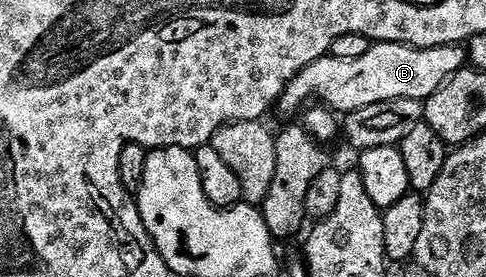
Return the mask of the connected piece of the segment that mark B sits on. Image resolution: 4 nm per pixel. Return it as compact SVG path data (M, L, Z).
M376 42L356 60L327 56L308 64L291 80L276 106L279 111L282 109L286 114L297 115L307 104L315 102L345 116L353 110L368 108L368 104L380 104L384 100L425 100L431 98L467 62L467 51L461 45L421 50L404 44Z

